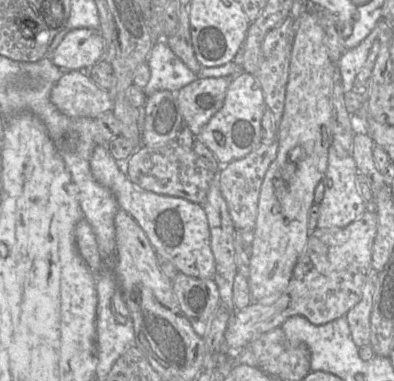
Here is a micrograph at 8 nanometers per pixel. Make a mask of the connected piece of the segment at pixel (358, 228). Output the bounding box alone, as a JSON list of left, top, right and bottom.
[224,211,378,351]

